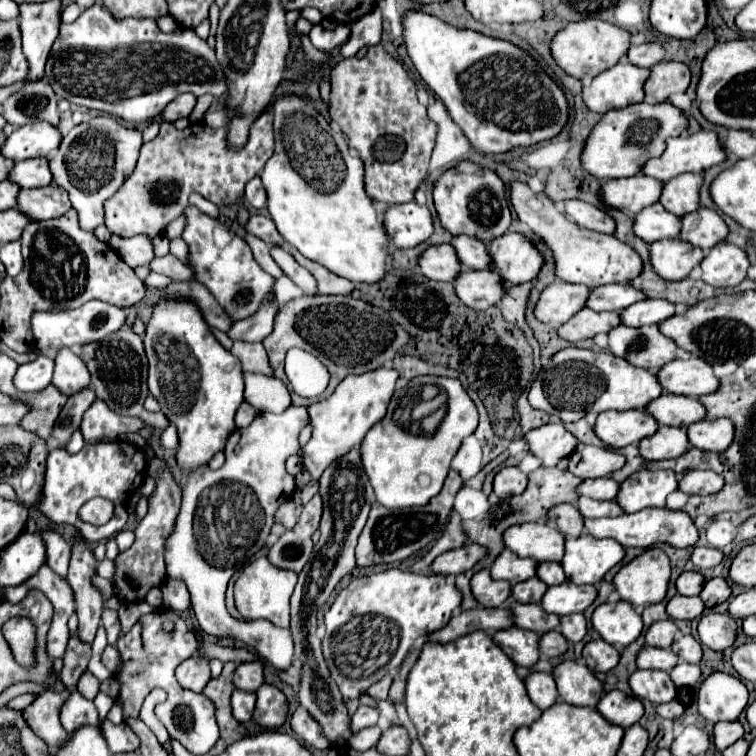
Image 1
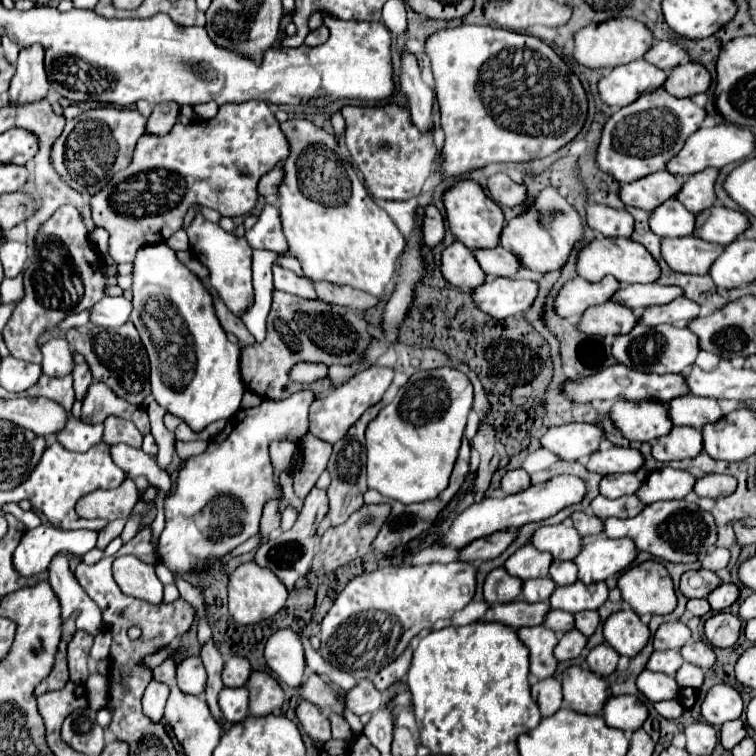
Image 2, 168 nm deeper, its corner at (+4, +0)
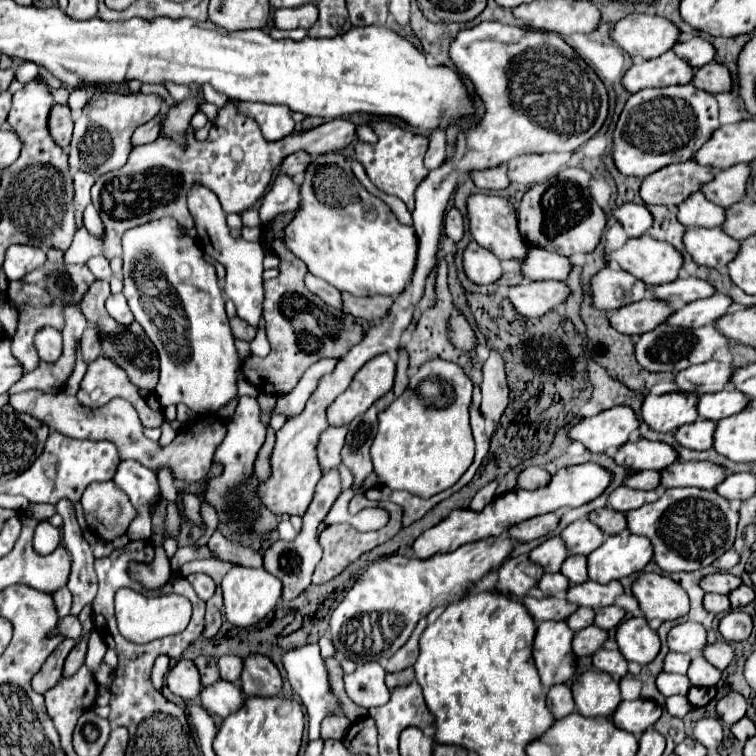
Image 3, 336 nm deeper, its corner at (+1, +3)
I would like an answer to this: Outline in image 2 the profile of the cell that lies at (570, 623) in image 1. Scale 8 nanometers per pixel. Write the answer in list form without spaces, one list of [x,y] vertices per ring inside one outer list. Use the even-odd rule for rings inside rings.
[[[580,611],[574,615],[574,629],[578,629],[582,635],[590,637],[600,623],[598,611]]]

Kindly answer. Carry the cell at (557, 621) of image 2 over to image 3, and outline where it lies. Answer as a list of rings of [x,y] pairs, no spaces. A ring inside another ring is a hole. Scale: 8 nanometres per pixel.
[[[579,608],[573,616],[567,618],[567,624],[569,624],[571,630],[579,632],[579,630],[591,626],[593,624],[593,618],[595,618],[595,612],[591,608]]]

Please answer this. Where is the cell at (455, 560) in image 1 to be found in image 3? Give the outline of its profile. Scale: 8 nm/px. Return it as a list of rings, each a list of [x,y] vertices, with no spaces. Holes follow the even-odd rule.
[[[547,512],[547,514],[533,516],[525,522],[511,526],[511,530],[507,534],[515,536],[515,540],[519,540],[519,542],[529,542],[529,540],[535,540],[535,538],[541,538],[541,536],[547,536],[549,532],[553,532],[557,528],[559,520],[561,520],[561,516],[557,512]]]

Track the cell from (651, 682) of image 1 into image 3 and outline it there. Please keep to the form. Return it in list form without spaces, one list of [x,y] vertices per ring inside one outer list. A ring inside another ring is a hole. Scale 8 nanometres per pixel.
[[[661,672],[657,676],[657,688],[659,688],[659,692],[663,696],[675,696],[675,694],[687,696],[687,692],[691,688],[691,682],[683,674],[667,674],[667,672]]]

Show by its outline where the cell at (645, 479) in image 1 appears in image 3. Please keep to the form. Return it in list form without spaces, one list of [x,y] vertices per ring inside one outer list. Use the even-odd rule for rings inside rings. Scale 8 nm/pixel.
[[[679,460],[671,464],[671,468],[663,470],[663,488],[675,488],[675,486],[699,486],[707,490],[715,490],[725,478],[727,472],[723,466],[713,462],[685,462]]]

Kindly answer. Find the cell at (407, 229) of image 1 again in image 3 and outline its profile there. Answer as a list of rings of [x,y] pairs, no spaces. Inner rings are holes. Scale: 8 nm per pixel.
[[[451,208],[445,216],[445,234],[447,234],[447,238],[459,242],[463,238],[463,232],[465,232],[463,214],[457,208]]]

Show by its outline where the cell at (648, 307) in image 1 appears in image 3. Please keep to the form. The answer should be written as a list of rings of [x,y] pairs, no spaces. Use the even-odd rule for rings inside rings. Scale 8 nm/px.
[[[715,294],[715,296],[707,298],[707,300],[695,300],[695,302],[683,306],[681,310],[677,310],[671,316],[669,324],[685,326],[685,328],[697,328],[697,326],[713,324],[721,316],[725,316],[731,306],[733,306],[733,300],[729,296]]]

